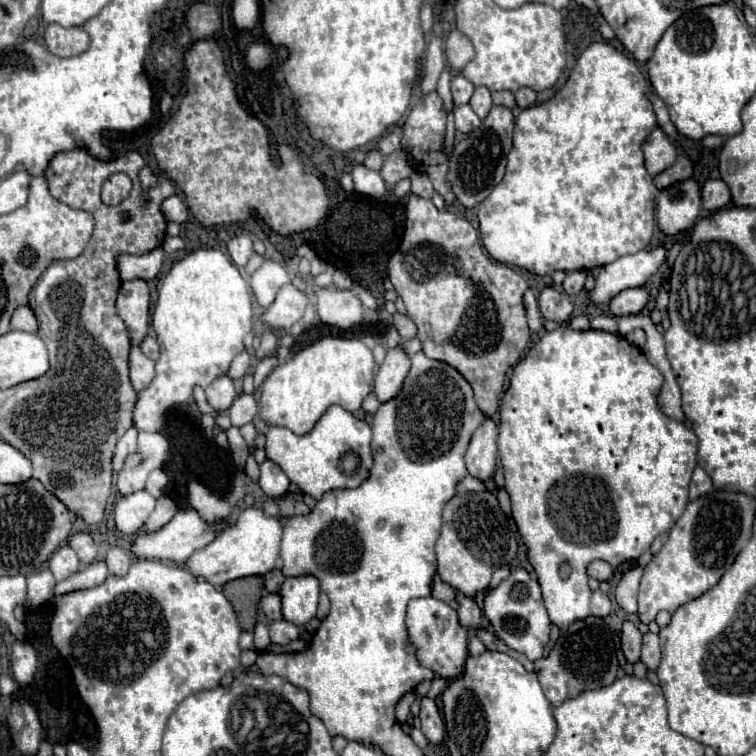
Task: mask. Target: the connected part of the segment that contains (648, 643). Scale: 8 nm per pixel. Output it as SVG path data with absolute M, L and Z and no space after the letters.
M648 632L644 634L644 642L642 642L642 658L640 658L648 670L656 670L660 664L660 644L658 644L658 636Z

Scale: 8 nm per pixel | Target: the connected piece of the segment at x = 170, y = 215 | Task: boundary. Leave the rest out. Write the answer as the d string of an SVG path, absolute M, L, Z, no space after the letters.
M170 196L170 198L162 200L162 214L164 214L166 220L180 224L180 222L184 222L188 218L188 208L180 200L180 196Z

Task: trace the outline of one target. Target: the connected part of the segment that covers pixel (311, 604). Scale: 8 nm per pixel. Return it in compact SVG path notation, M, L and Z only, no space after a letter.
M314 576L286 578L280 588L284 620L304 626L316 616L320 582Z

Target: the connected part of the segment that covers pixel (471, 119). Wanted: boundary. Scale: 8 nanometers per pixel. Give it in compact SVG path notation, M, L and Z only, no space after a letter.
M470 104L464 106L456 106L454 110L454 124L458 132L472 132L480 126L480 118L476 116L476 112L470 108Z

